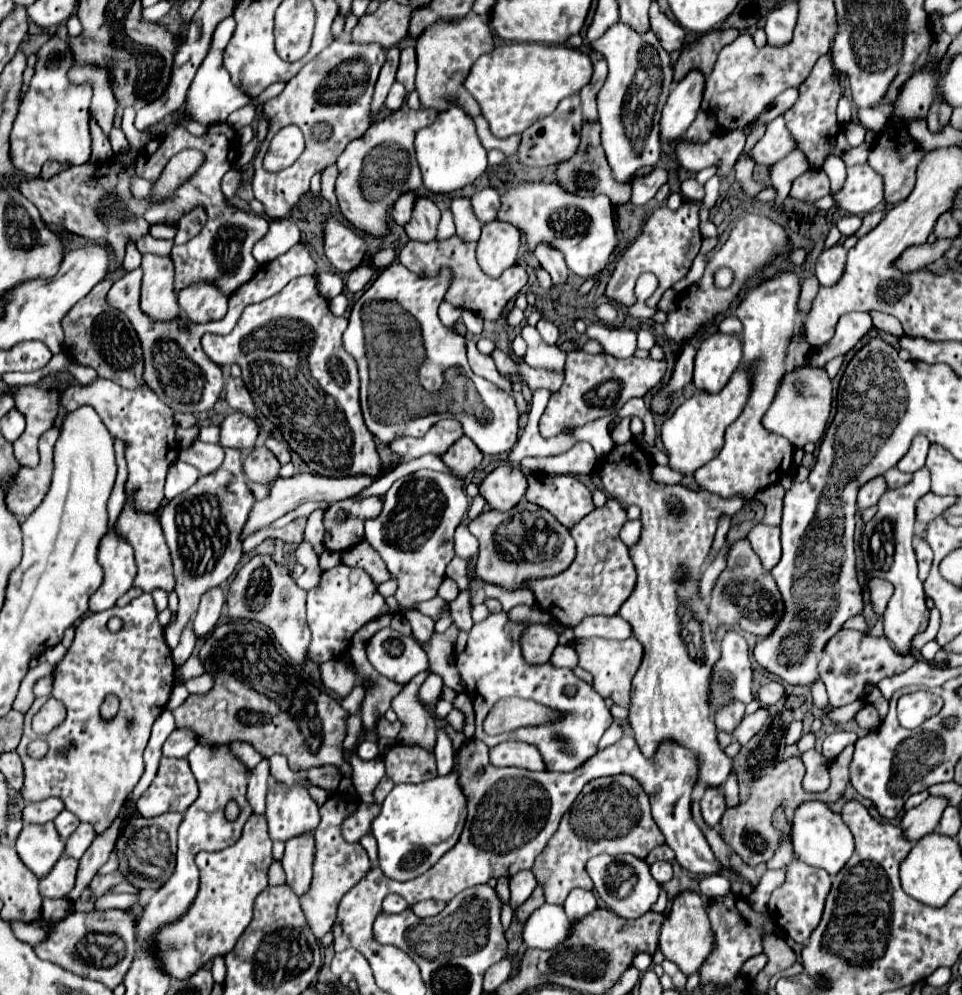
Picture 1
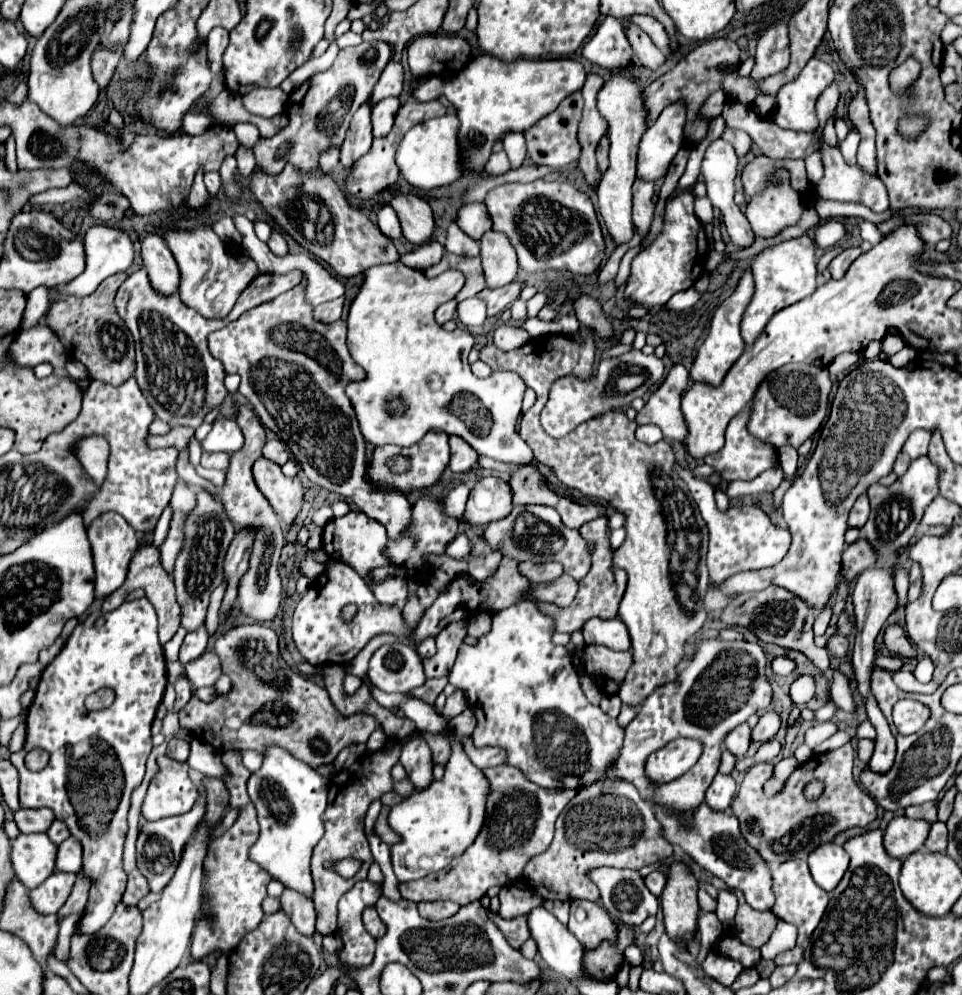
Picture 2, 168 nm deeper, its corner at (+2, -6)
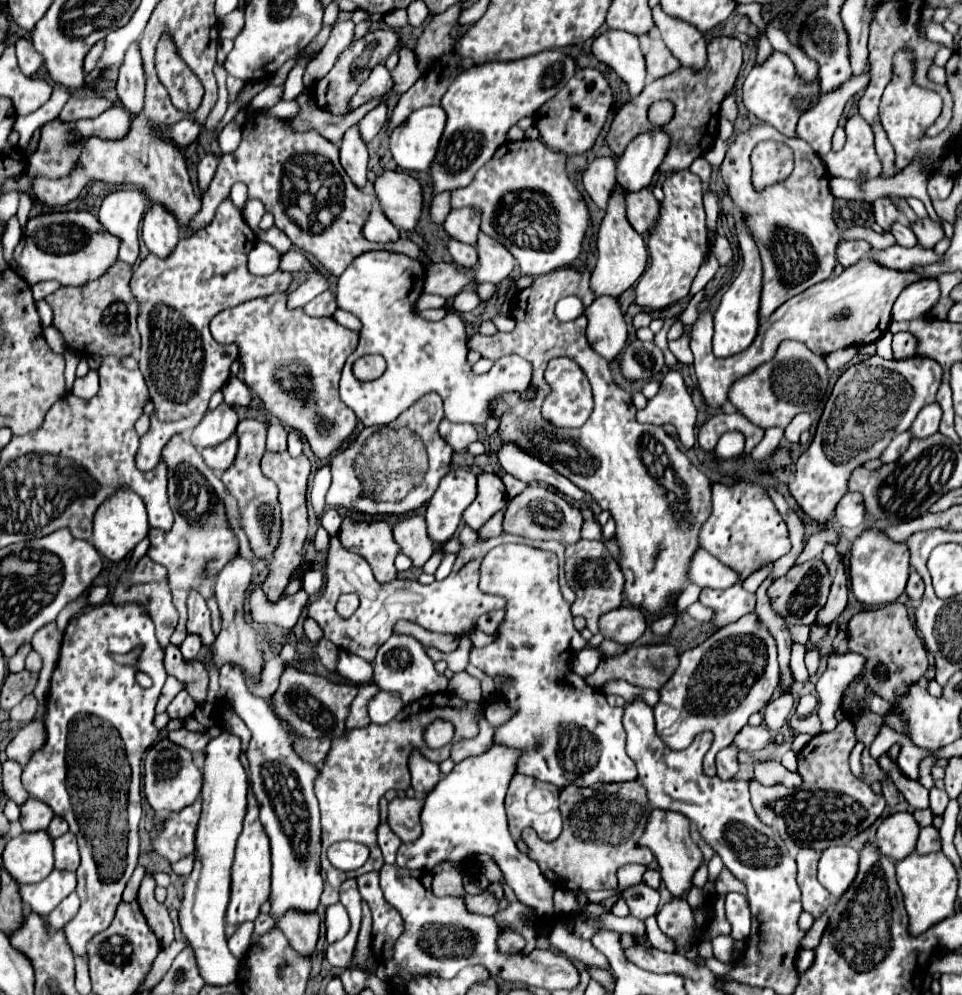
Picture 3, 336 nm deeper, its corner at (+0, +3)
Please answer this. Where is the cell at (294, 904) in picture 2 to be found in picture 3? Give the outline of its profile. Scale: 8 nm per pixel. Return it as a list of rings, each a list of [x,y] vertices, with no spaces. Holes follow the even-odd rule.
[[[289,911],[281,921],[281,931],[289,939],[289,945],[297,955],[311,957],[319,939],[319,917],[317,913],[297,913]]]

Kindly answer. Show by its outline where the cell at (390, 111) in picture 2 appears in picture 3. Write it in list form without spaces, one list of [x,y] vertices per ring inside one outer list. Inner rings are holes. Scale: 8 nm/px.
[[[381,103],[381,105],[375,107],[373,111],[369,111],[365,119],[361,119],[361,121],[357,123],[359,133],[361,133],[361,139],[363,139],[365,143],[369,143],[369,141],[381,131],[385,119],[387,119],[387,105]]]

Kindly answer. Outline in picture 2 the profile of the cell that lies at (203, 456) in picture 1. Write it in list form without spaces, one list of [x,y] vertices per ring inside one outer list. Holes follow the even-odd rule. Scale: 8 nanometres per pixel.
[[[203,452],[201,456],[201,466],[203,468],[215,468],[215,470],[221,470],[229,464],[229,456],[225,452],[215,452],[215,454],[207,454]]]

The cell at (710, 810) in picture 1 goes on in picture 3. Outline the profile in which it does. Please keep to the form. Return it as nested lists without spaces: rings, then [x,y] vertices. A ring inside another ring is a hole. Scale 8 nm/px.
[[[729,745],[725,749],[721,749],[721,753],[717,753],[717,775],[721,779],[731,779],[737,775],[737,755],[739,749],[735,745]]]

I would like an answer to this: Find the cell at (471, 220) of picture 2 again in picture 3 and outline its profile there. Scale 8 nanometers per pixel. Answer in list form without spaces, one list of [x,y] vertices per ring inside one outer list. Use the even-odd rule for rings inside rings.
[[[469,207],[455,209],[447,215],[443,229],[451,239],[457,239],[467,245],[475,245],[479,233],[479,211]]]

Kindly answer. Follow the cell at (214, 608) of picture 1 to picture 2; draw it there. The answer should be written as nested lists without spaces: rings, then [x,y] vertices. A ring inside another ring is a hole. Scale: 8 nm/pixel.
[[[201,626],[199,630],[187,632],[183,644],[181,644],[181,652],[179,652],[179,662],[187,664],[195,658],[199,658],[205,650],[207,650],[207,642],[209,642],[209,632],[205,626]]]

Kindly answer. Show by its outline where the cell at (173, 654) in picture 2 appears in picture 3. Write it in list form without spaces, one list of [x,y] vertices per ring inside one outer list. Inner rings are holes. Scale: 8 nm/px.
[[[173,435],[171,441],[163,449],[163,461],[167,465],[167,495],[169,505],[173,509],[173,527],[171,531],[149,531],[149,551],[147,555],[167,569],[167,581],[173,597],[173,605],[179,611],[179,625],[171,635],[173,645],[181,645],[187,637],[185,623],[187,623],[187,595],[189,591],[201,593],[205,599],[215,595],[213,581],[217,573],[239,553],[239,539],[229,527],[223,495],[225,487],[221,479],[205,465],[201,453],[185,441],[181,435]],[[207,495],[205,507],[199,499]],[[203,509],[203,513],[201,513]],[[203,577],[203,579],[201,579]]]

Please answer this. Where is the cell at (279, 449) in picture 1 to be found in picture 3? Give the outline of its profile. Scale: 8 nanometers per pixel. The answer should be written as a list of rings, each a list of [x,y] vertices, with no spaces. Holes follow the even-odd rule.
[[[281,423],[267,427],[267,451],[287,451],[287,431]]]

